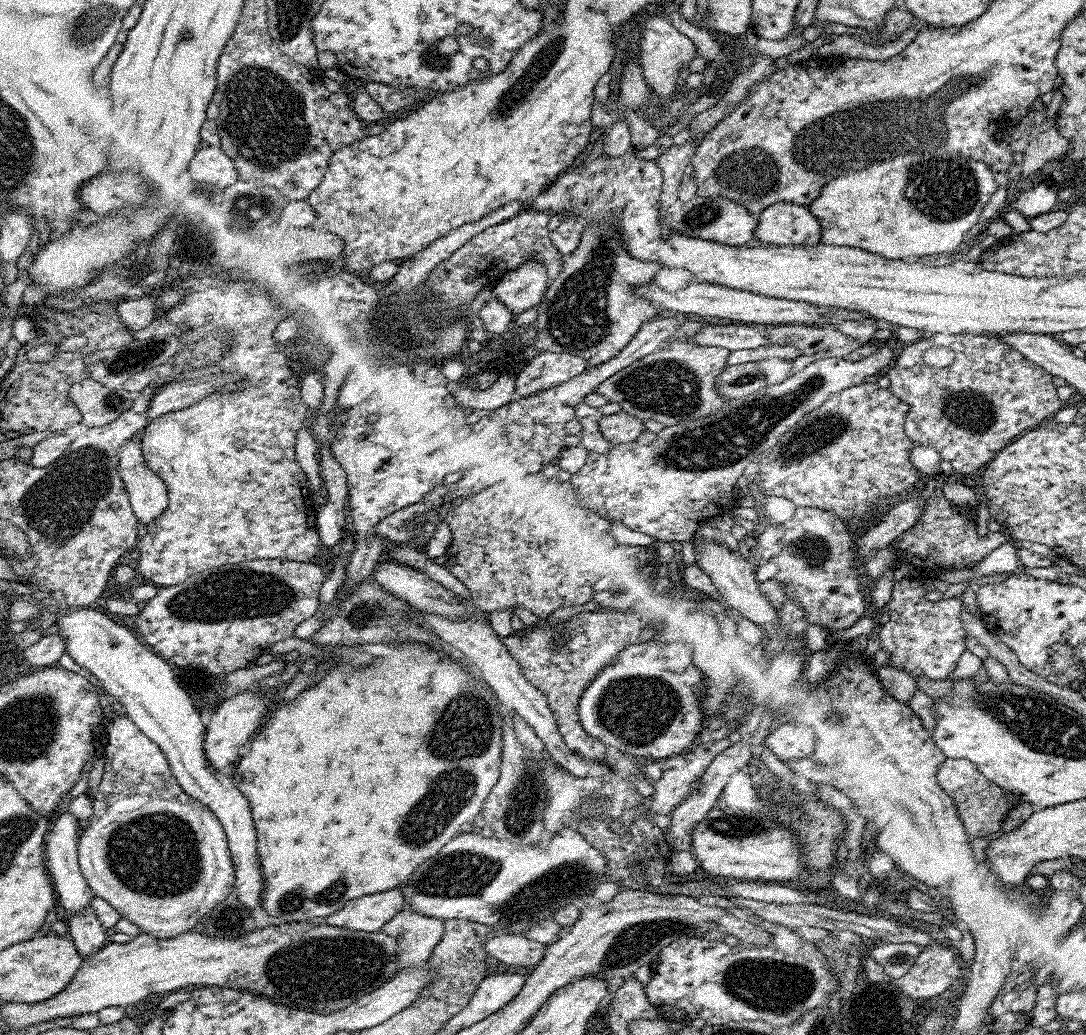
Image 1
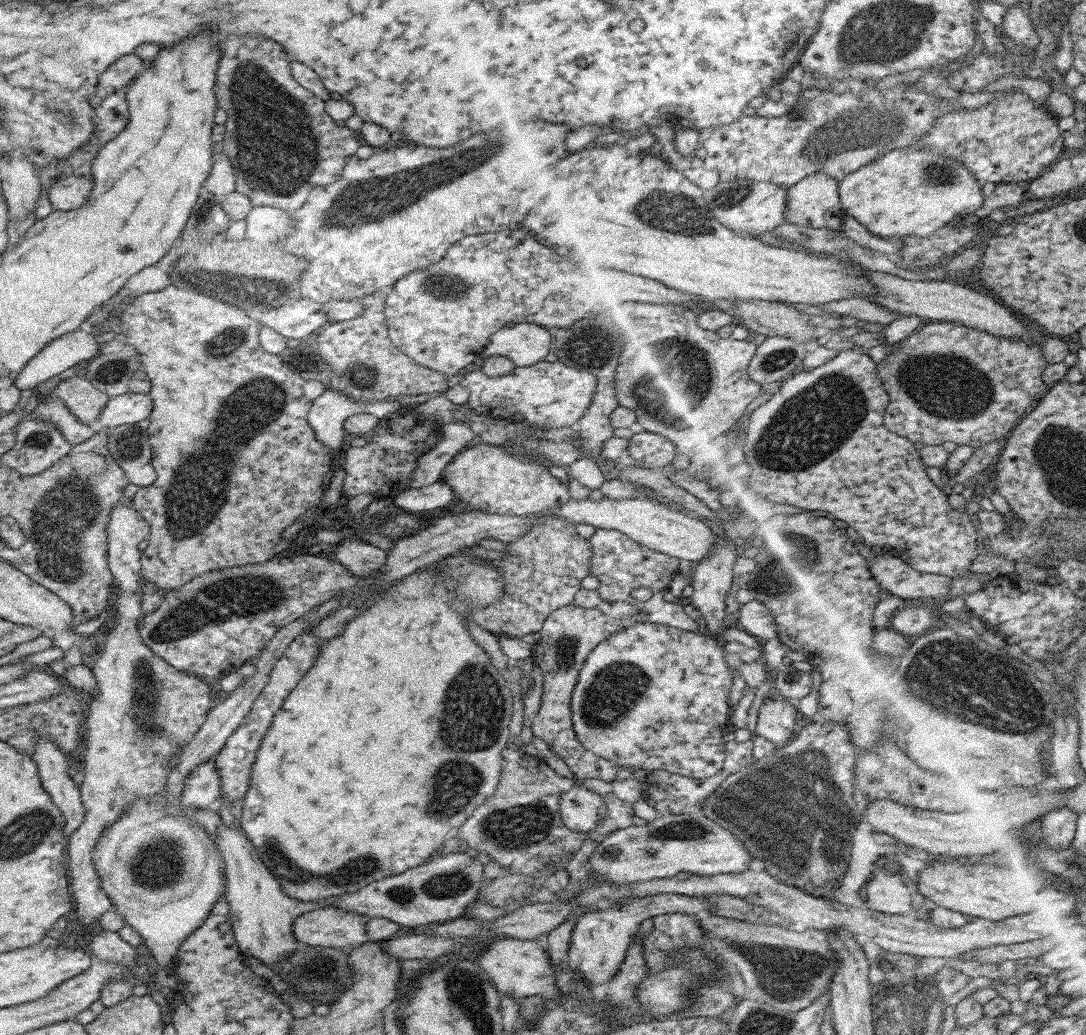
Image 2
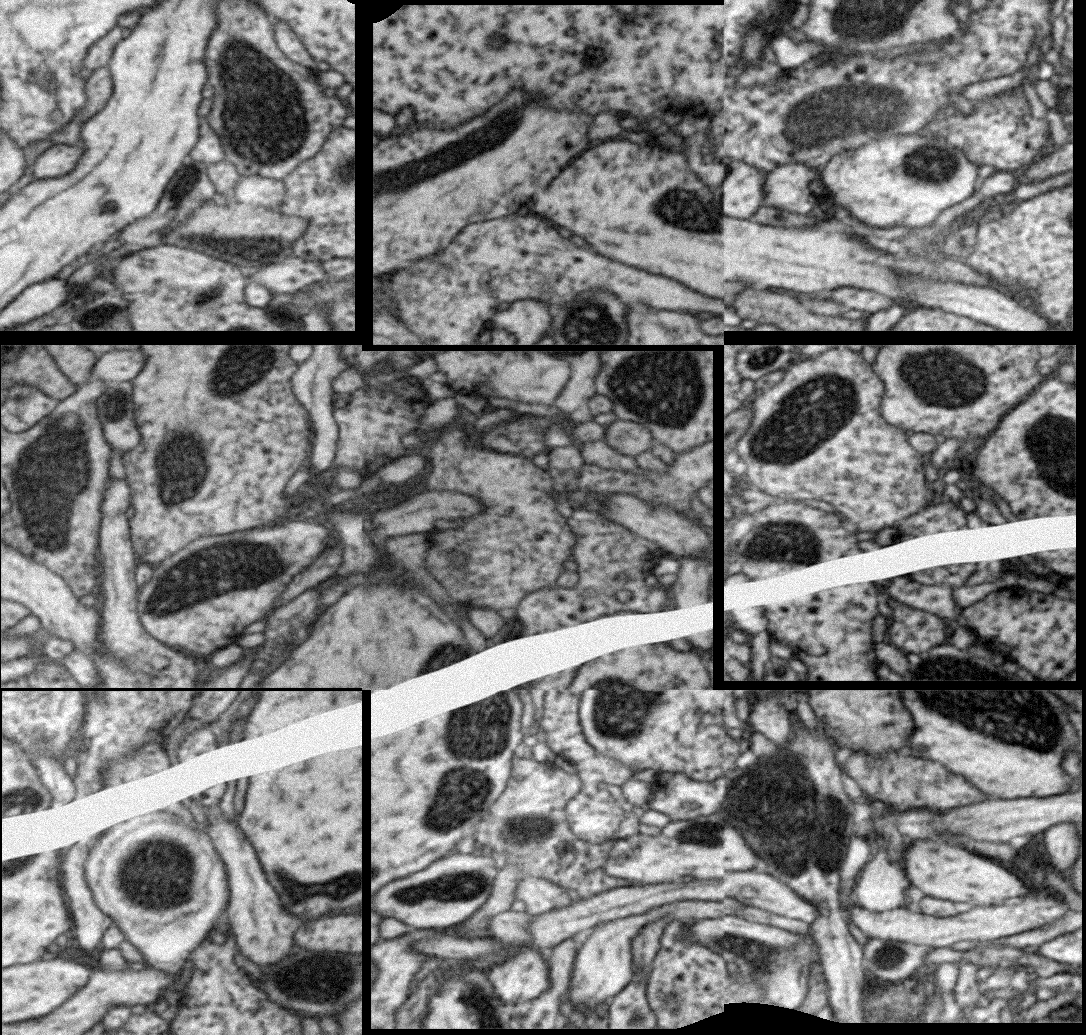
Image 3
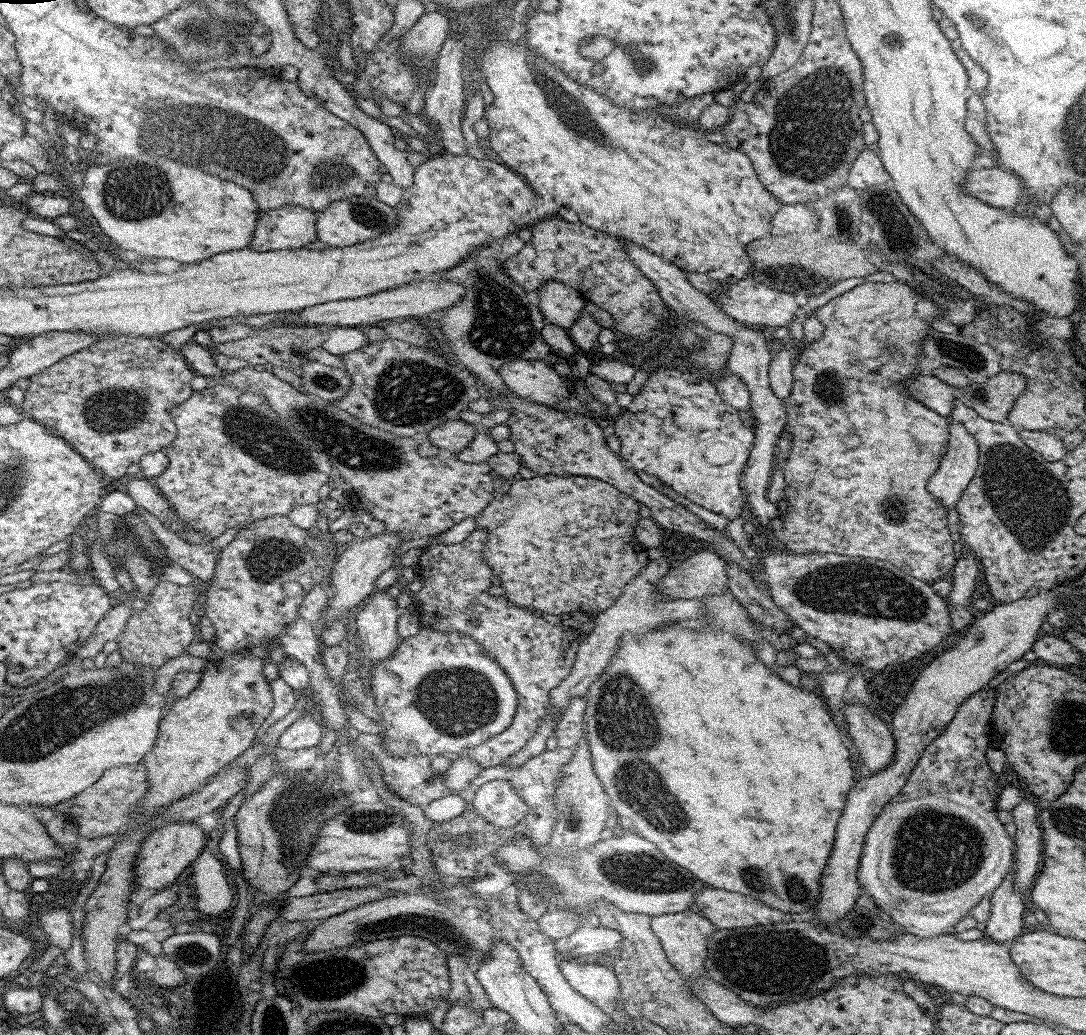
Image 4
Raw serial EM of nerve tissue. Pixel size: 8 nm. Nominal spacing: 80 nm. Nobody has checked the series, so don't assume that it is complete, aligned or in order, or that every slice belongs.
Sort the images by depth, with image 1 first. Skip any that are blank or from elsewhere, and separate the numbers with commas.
1, 4, 3, 2

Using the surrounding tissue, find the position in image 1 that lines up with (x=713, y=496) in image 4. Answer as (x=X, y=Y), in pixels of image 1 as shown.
(x=378, y=501)

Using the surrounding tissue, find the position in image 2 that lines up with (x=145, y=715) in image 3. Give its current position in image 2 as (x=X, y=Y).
(x=153, y=734)

